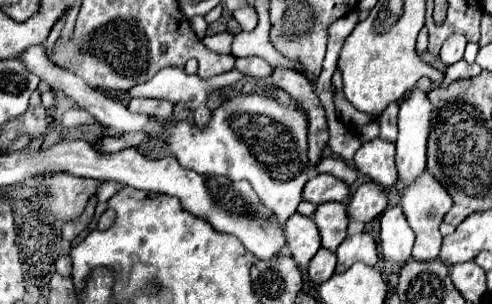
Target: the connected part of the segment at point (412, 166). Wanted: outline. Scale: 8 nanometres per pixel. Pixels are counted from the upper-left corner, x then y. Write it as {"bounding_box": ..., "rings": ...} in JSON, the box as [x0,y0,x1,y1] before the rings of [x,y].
{"bounding_box":[397,92,433,192],"rings":[[[411,92],[401,102],[399,110],[399,138],[397,138],[397,186],[403,192],[421,172],[425,172],[427,136],[431,130],[433,106],[423,92]]]}

